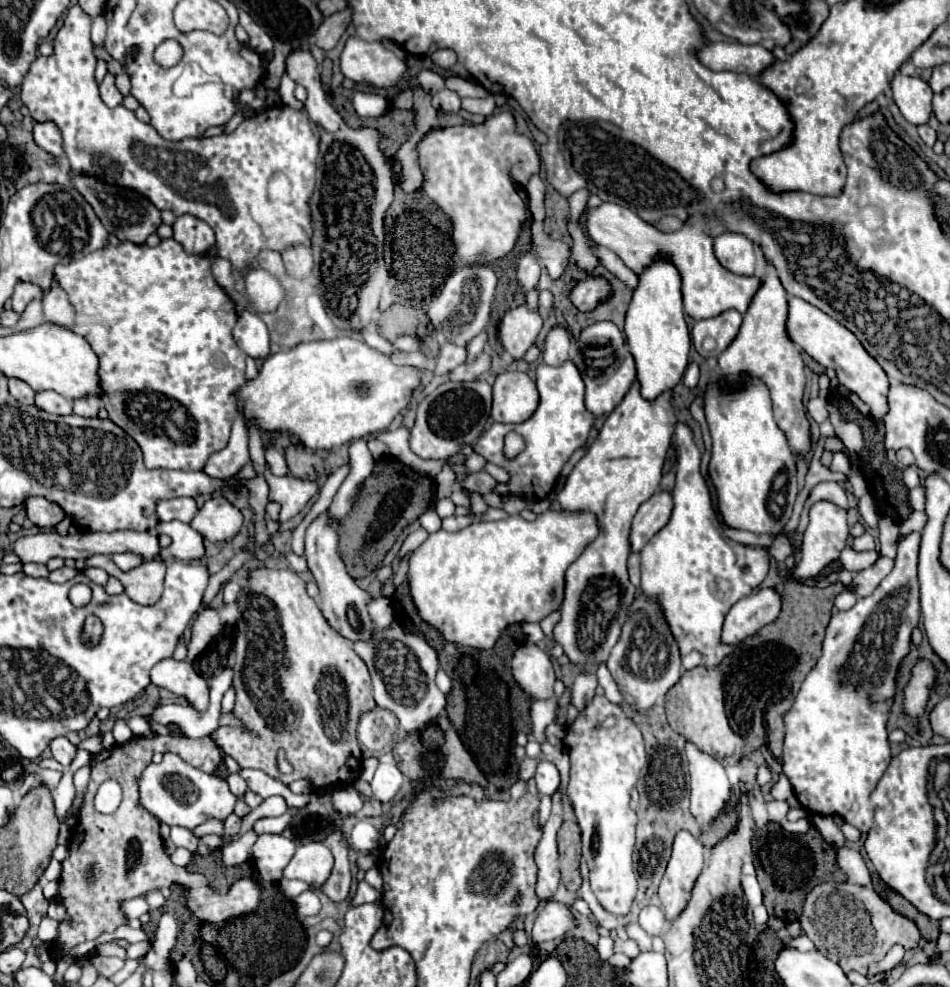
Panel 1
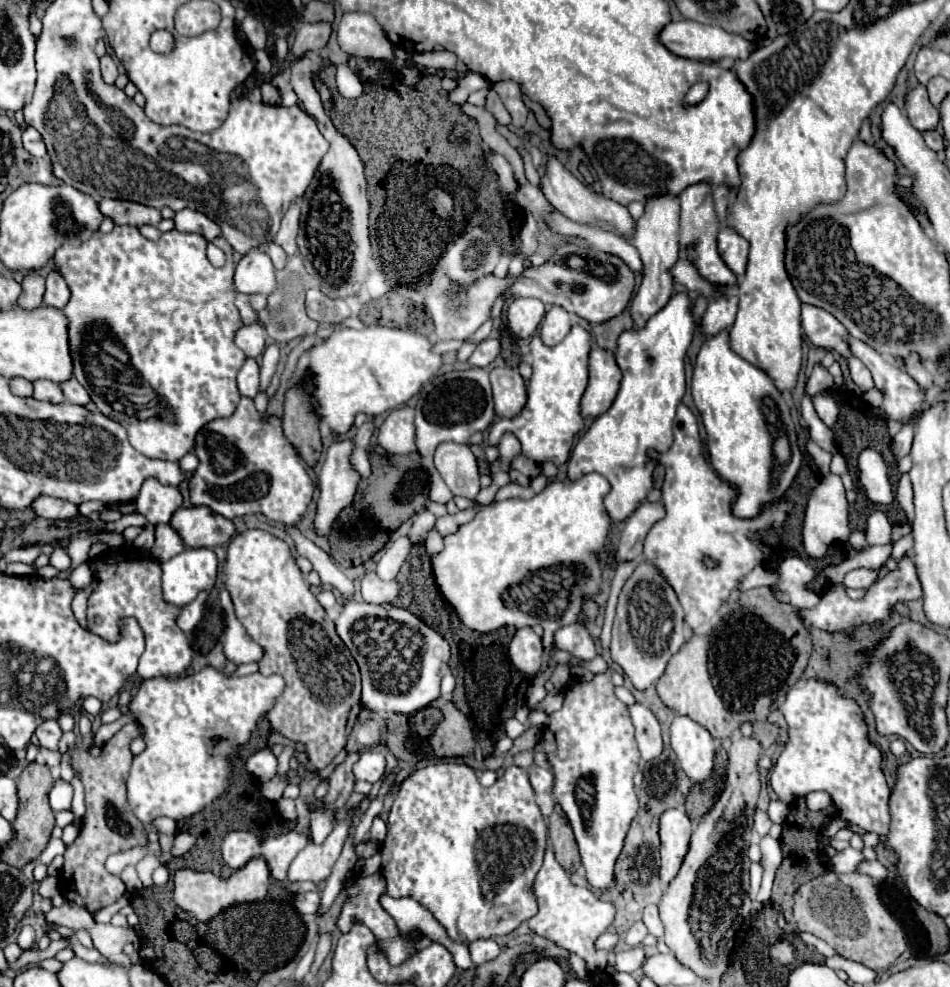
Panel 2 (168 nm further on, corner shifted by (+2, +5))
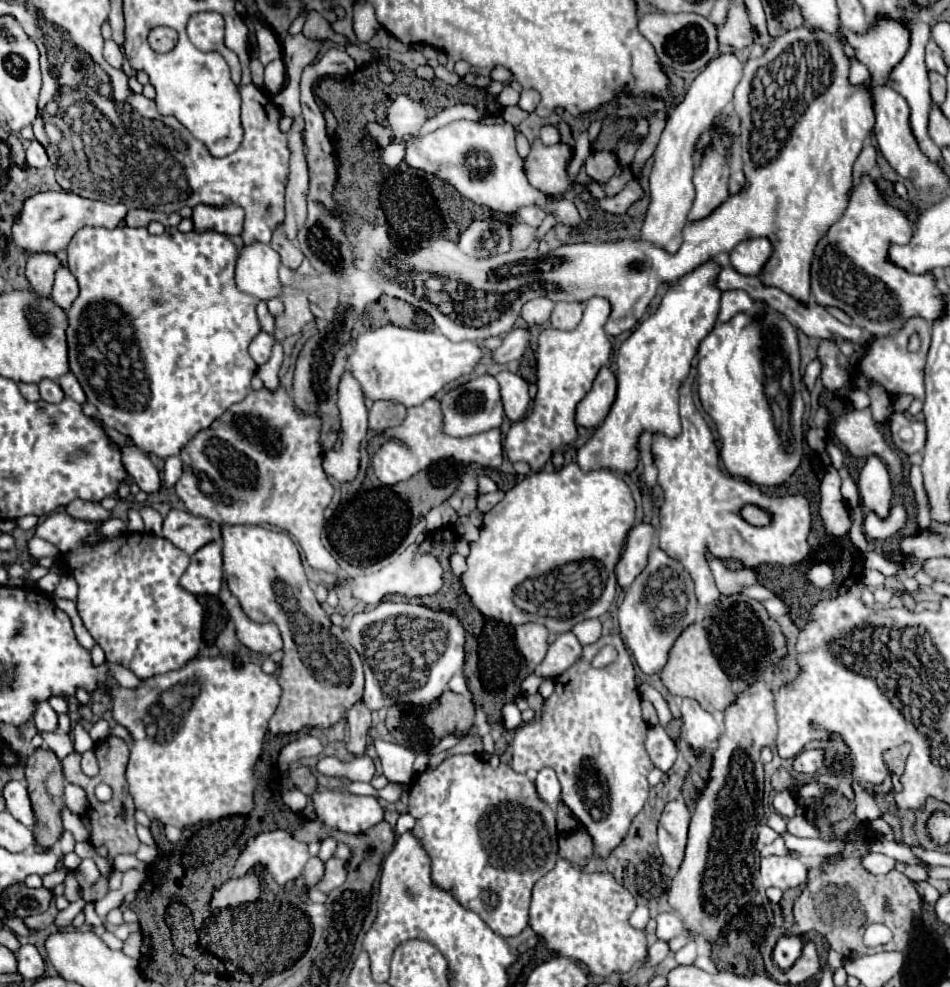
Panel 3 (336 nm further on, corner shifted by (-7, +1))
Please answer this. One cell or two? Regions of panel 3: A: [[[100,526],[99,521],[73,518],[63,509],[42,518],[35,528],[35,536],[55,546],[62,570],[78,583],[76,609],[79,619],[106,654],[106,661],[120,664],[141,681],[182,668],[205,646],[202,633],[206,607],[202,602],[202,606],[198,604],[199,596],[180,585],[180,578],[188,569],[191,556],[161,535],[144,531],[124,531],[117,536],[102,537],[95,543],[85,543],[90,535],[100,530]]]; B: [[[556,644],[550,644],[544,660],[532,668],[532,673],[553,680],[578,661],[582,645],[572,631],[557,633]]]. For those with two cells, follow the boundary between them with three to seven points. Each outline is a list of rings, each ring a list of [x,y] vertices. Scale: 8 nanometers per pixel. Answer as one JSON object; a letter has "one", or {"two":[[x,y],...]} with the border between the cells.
{"A":"one","B":"one"}

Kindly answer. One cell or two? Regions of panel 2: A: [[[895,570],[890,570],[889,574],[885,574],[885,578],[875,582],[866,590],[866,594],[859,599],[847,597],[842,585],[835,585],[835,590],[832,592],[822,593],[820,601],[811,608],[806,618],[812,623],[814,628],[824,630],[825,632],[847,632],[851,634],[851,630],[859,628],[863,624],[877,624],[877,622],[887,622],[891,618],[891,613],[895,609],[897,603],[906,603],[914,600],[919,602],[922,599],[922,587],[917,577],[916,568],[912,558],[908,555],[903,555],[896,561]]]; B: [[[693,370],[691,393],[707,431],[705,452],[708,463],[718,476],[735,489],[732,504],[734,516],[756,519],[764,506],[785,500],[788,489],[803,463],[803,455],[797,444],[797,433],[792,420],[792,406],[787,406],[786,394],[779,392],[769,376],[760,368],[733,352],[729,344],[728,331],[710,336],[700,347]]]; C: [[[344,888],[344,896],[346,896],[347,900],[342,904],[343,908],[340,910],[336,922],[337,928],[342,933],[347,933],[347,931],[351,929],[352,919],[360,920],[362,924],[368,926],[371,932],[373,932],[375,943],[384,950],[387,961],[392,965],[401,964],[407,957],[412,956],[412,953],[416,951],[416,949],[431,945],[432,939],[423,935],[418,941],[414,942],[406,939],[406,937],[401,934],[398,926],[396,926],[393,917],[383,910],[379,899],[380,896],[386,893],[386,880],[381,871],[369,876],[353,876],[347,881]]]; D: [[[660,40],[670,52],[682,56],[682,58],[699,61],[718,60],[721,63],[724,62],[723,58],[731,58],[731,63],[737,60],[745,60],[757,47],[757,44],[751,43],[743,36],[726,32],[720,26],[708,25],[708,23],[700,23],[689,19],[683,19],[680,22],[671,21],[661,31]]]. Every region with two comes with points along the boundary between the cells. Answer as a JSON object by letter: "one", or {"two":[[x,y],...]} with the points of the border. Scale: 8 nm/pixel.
{"A":"one","B":"one","C":"one","D":"one"}

